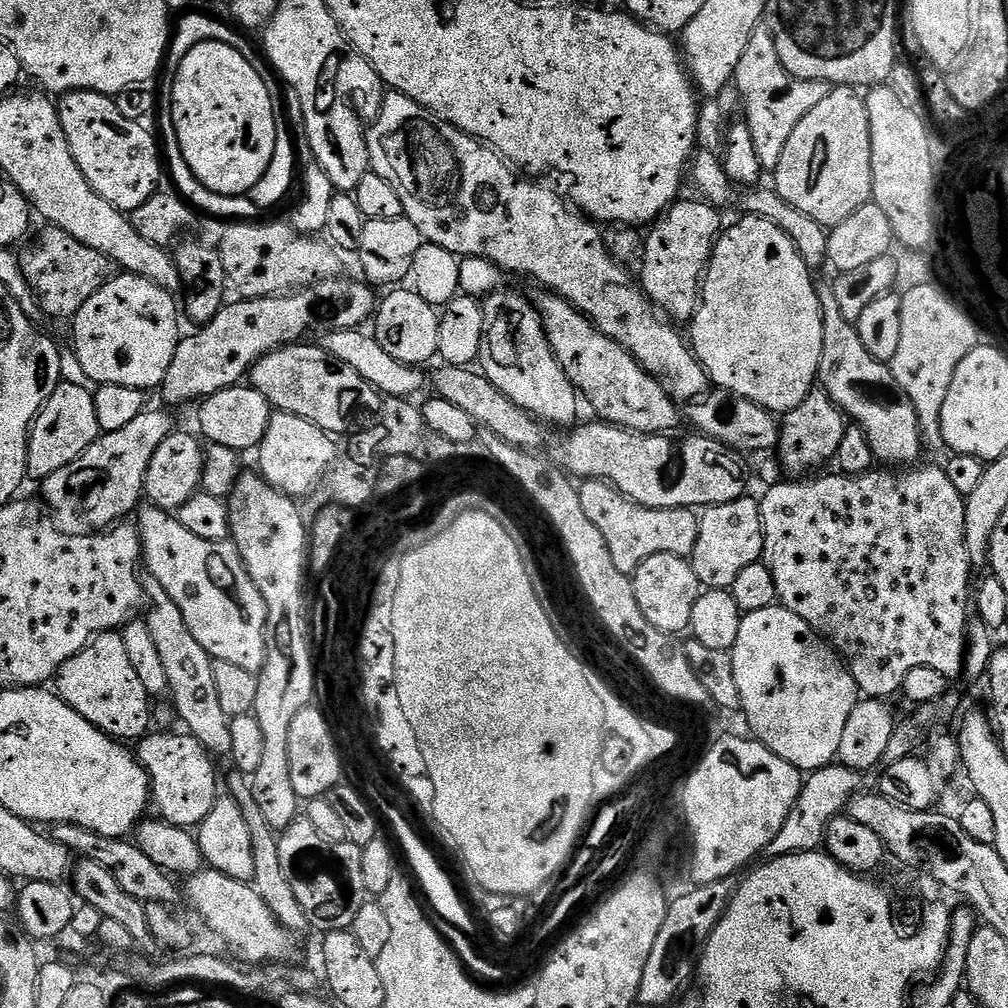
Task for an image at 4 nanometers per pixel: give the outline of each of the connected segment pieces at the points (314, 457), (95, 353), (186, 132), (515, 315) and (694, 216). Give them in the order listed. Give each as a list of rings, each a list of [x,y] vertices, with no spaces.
[[[276,412],[258,449],[259,475],[279,492],[293,498],[307,498],[321,487],[325,473],[337,463],[336,444],[332,440],[335,439],[314,422],[289,412]]]
[[[113,275],[70,321],[76,360],[80,363],[81,370],[93,380],[93,385],[113,384],[145,390],[159,389],[163,385],[166,370],[170,370],[170,362],[174,362],[176,348],[182,339],[179,319],[181,320],[178,315],[178,300],[173,293],[141,276]]]
[[[204,40],[184,55],[171,82],[174,130],[178,134],[182,158],[186,158],[186,166],[190,166],[194,178],[214,194],[248,196],[252,188],[258,186],[258,178],[266,174],[266,166],[270,166],[270,158],[274,158],[276,141],[270,90],[266,90],[266,82],[262,82],[258,70],[254,70],[254,66],[250,66],[234,46],[217,40]]]
[[[504,291],[492,292],[482,300],[484,329],[479,371],[487,380],[494,382],[494,386],[498,386],[498,390],[502,390],[502,394],[514,402],[514,406],[526,410],[541,424],[553,424],[560,428],[556,430],[571,429],[577,423],[576,415],[580,412],[581,401],[550,346],[535,303],[516,292]]]
[[[677,199],[668,211],[651,225],[644,241],[644,262],[638,269],[638,283],[653,304],[673,321],[691,321],[700,303],[700,289],[708,261],[722,231],[719,207],[699,200]]]

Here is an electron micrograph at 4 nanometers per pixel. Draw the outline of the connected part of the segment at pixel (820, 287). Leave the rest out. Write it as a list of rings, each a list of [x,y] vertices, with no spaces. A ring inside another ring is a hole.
[[[817,281],[816,293],[822,310],[822,362],[818,377],[823,388],[851,423],[856,424],[870,442],[870,450],[884,466],[912,466],[922,449],[922,437],[914,402],[898,386],[891,367],[874,358],[862,338],[858,338],[855,323],[838,310],[838,298],[829,281]]]

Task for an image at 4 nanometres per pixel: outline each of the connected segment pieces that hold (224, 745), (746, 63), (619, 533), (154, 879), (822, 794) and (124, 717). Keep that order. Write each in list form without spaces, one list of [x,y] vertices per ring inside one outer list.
[[[141,575],[140,585],[144,591],[146,619],[150,626],[150,635],[158,650],[158,658],[162,658],[162,666],[166,670],[168,692],[172,696],[172,704],[180,715],[183,727],[189,736],[198,738],[202,746],[213,758],[231,757],[230,750],[230,718],[218,703],[218,689],[214,686],[213,658],[198,646],[194,634],[190,634],[190,626],[186,626],[186,618],[182,618],[182,610],[178,610],[174,598],[162,590],[162,582],[158,578]]]
[[[767,26],[758,27],[750,34],[750,42],[746,42],[746,50],[736,67],[734,85],[742,97],[742,115],[750,126],[758,162],[766,170],[775,170],[782,150],[786,150],[786,141],[794,134],[794,126],[830,91],[830,85],[824,80],[794,78],[784,69],[778,58],[778,46],[774,46],[774,34],[770,34]]]
[[[586,480],[579,485],[578,498],[586,518],[598,526],[614,566],[629,574],[654,554],[674,554],[691,557],[694,542],[698,542],[699,515],[691,508],[647,508],[623,496],[606,480]]]
[[[58,824],[51,829],[51,839],[57,840],[62,846],[66,846],[69,852],[77,857],[98,862],[98,866],[106,866],[114,878],[118,878],[118,886],[126,894],[138,898],[143,904],[166,904],[176,906],[179,900],[182,900],[182,888],[175,884],[173,877],[169,873],[163,872],[135,842],[129,842],[127,839],[106,838],[97,832],[86,830],[77,824]]]
[[[831,764],[811,773],[801,785],[799,798],[787,815],[783,828],[775,836],[774,842],[765,848],[765,855],[774,857],[789,856],[798,852],[817,851],[827,835],[829,821],[841,815],[853,795],[863,789],[865,775],[841,764]]]
[[[119,631],[97,636],[78,654],[74,654],[74,658],[64,663],[55,674],[54,691],[74,711],[82,714],[86,722],[113,740],[136,742],[149,735],[153,727],[152,708],[148,705],[150,697],[126,654],[126,642],[122,642]]]

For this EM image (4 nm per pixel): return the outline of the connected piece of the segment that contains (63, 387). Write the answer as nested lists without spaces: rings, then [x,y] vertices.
[[[61,382],[28,429],[28,476],[42,482],[54,470],[70,466],[100,435],[92,392],[80,384]]]

